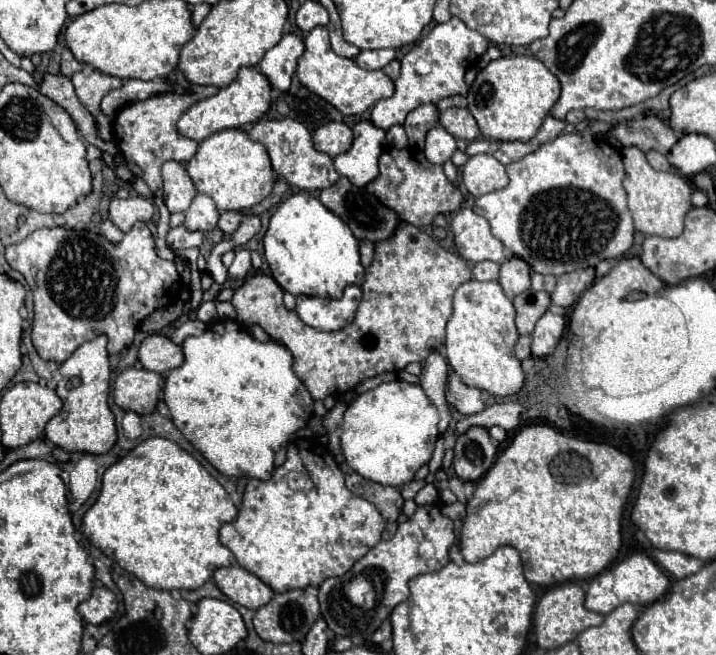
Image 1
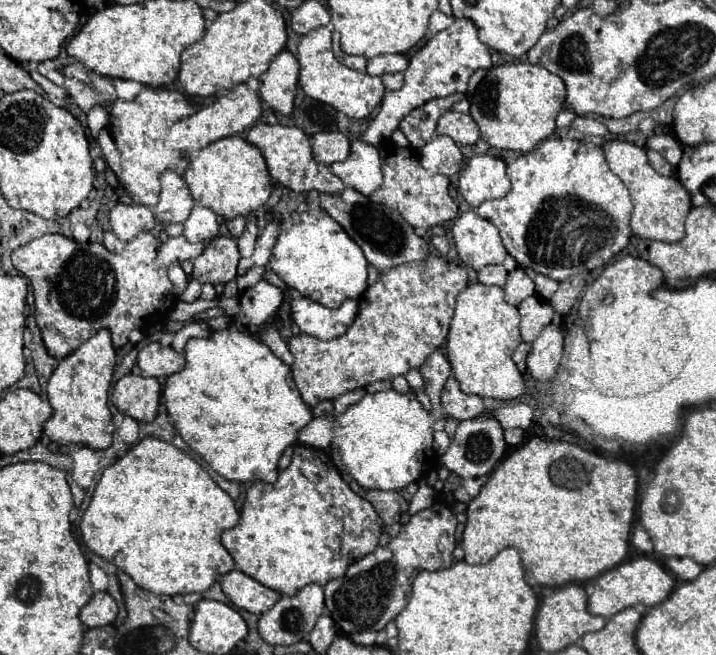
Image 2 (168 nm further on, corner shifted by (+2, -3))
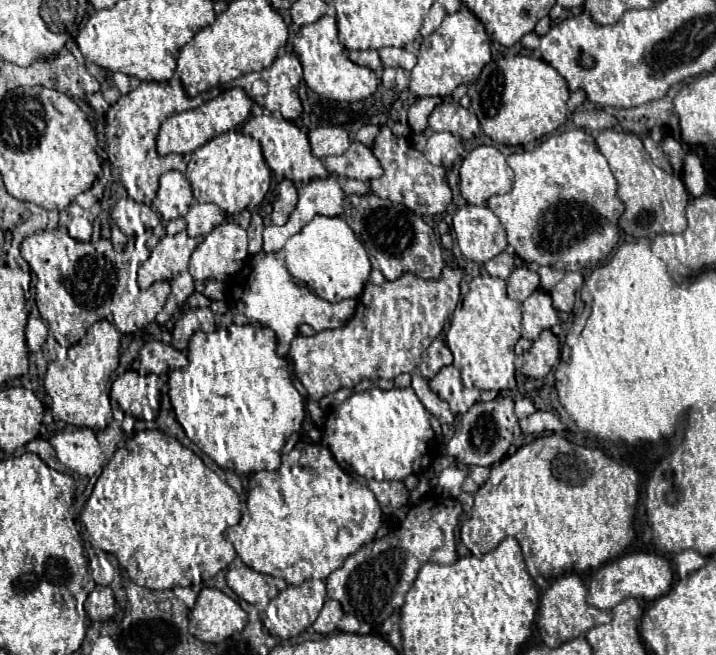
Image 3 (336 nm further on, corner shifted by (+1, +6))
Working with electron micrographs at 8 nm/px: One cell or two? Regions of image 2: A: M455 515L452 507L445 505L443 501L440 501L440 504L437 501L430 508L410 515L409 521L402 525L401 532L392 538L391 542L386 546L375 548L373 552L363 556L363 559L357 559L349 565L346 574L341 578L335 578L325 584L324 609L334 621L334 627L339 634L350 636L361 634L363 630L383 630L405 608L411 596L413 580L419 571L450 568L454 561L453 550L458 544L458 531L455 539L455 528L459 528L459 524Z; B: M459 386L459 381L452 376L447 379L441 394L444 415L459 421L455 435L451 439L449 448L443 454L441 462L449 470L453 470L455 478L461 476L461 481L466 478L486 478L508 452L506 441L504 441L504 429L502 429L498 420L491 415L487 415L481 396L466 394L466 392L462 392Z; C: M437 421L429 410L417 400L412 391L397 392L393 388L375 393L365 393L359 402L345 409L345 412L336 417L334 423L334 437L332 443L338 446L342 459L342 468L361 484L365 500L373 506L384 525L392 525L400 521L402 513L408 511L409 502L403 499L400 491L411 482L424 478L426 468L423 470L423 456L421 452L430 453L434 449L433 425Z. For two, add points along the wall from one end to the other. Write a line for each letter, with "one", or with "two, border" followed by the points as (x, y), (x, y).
A: one
B: two, border (487, 415), (473, 417), (459, 421)
C: two, border (362, 490), (364, 488), (380, 488), (399, 491)

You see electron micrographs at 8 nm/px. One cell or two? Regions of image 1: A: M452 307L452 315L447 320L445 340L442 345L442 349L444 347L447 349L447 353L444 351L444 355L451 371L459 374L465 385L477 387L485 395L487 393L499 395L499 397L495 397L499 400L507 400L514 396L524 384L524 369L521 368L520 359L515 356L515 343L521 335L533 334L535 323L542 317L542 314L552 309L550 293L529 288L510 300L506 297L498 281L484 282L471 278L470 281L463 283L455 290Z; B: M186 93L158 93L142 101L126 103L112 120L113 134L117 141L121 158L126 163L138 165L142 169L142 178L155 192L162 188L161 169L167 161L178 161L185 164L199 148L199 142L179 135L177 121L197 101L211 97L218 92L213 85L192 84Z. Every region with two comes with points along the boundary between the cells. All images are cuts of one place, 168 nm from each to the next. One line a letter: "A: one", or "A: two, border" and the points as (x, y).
A: two, border (512, 300), (515, 311), (514, 325), (519, 336)
B: one

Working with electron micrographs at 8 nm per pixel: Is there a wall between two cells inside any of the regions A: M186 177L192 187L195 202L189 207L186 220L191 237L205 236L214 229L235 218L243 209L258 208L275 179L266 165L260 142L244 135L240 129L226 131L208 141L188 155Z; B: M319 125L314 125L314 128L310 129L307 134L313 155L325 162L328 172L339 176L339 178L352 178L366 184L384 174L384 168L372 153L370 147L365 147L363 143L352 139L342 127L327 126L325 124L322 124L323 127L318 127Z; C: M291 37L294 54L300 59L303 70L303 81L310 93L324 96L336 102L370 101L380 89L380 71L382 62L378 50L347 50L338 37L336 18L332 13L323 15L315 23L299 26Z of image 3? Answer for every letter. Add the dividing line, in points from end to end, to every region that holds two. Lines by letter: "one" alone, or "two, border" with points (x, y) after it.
A: two, border (195, 202), (213, 202), (228, 217)
B: two, border (352, 139), (348, 148), (341, 154), (328, 155), (322, 159)
C: two, border (347, 50), (346, 55), (353, 62), (372, 68), (379, 73)

